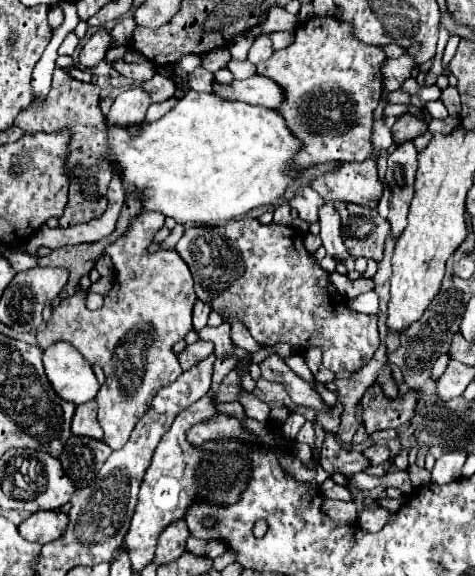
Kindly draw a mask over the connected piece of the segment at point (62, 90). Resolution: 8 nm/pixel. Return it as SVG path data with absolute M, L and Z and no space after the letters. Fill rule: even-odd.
M62 68L54 70L52 90L46 102L40 108L26 108L16 118L16 126L20 126L26 134L34 132L60 132L70 130L72 140L68 144L66 168L70 178L70 194L66 210L60 218L60 226L76 226L82 222L90 222L104 214L108 206L108 184L112 180L112 162L108 158L108 126L106 116L100 110L100 86L86 84L70 78Z

